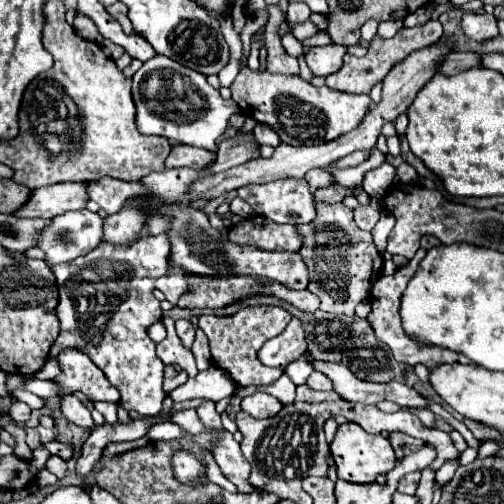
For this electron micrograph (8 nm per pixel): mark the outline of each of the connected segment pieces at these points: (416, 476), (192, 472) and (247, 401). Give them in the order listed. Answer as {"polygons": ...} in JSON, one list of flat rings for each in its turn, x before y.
{"polygons":[[[414,470,414,472,406,474,406,476,402,476,400,482,398,482,398,492,412,496,416,492,416,488,418,488,418,480,420,480,420,470]],[[178,450,174,454,174,460,172,460,172,466,174,466,174,476,180,480,180,482,192,482,196,480,196,476,202,472,202,464,196,460,194,454,190,454,188,450]],[[254,392,242,400,242,410,254,418,270,418,282,410,282,402,266,392]]]}

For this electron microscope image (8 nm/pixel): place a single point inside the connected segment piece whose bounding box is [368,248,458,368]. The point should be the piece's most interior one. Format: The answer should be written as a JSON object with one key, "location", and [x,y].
{"location":[386,294]}

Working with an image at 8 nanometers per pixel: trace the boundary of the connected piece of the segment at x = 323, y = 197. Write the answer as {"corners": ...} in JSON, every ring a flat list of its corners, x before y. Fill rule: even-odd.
{"corners":[[334,186,334,188,326,188,326,190,320,190,320,192,314,192,314,202,328,202,328,204,334,204,334,202,342,202,342,196,346,194,352,194,348,188,342,188,342,186]]}

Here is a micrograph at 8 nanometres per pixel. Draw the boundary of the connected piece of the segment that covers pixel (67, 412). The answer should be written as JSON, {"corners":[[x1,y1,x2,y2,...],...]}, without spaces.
{"corners":[[64,396,62,398,62,416,68,422,74,422,82,428,94,428,96,426,90,412,88,412,88,408,76,396]]}

